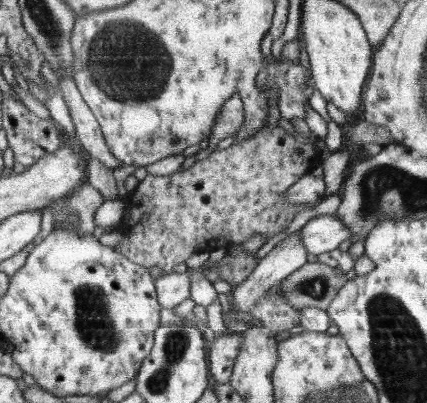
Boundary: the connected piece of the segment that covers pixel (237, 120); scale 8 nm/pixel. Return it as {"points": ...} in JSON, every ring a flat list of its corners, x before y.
{"points":[[235,93,218,113,210,138,195,154,195,163,204,160,212,153,221,139,237,134,245,123,245,114,244,101,238,93]]}

